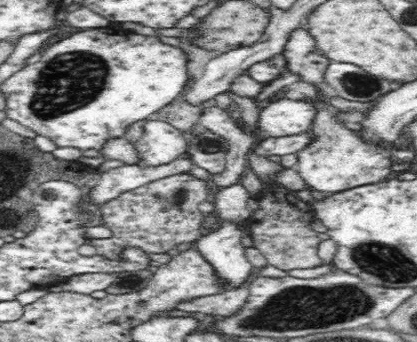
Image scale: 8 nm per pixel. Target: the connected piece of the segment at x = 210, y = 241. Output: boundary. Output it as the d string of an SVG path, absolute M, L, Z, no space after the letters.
M221 219L216 224L216 227L207 229L195 241L195 246L197 246L199 252L215 267L215 271L217 271L219 277L227 281L227 287L244 286L243 284L247 282L248 276L253 268L252 264L244 255L244 247L241 243L242 224L245 224L245 222Z

